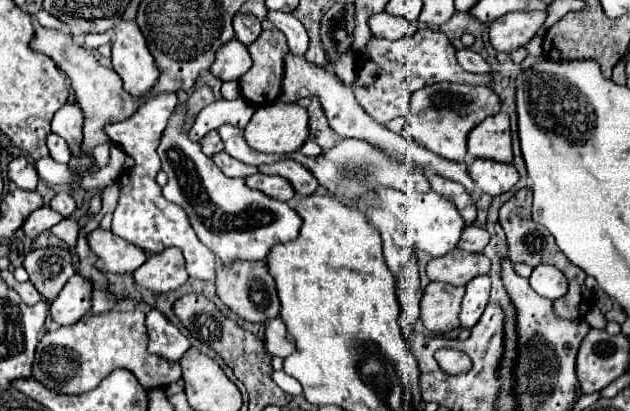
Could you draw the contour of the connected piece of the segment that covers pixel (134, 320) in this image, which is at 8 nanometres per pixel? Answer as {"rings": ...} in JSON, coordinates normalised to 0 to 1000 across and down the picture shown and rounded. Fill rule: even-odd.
{"rings":[[[224,754],[211,759],[167,759],[167,764],[135,764],[116,793],[97,793],[68,818],[59,837],[52,920],[81,949],[100,959],[132,959],[157,939],[157,929],[173,915],[183,895],[202,895],[221,925],[230,949],[262,944],[265,934],[287,920],[287,891],[262,871],[233,856],[230,827],[230,764]]]}

